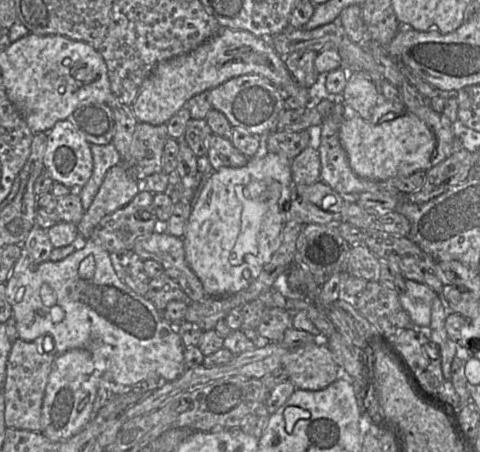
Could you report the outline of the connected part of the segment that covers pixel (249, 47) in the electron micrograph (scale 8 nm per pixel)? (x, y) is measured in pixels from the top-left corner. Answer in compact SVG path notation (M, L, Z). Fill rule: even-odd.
M222 28L196 49L159 62L144 80L131 108L138 123L163 125L187 106L187 102L195 95L247 74L257 74L268 79L278 87L284 100L295 96L301 87L288 71L284 57L276 53L268 38L259 38L244 30Z

